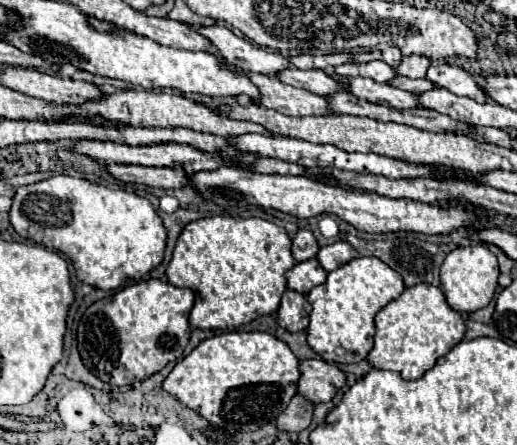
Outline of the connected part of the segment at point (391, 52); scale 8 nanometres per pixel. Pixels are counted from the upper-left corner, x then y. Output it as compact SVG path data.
M388 46L388 48L382 50L382 60L386 64L390 64L390 66L398 66L398 62L402 60L402 54L400 54L400 50L396 46Z

